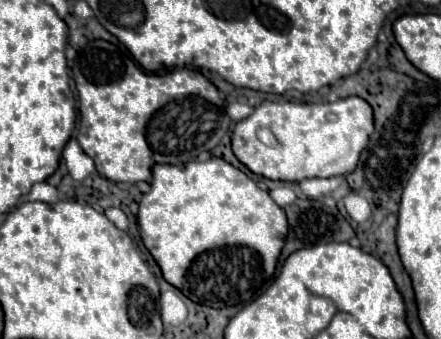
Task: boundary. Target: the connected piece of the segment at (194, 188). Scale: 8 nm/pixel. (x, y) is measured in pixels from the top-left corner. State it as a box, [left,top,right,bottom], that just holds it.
[139,156,287,308]

